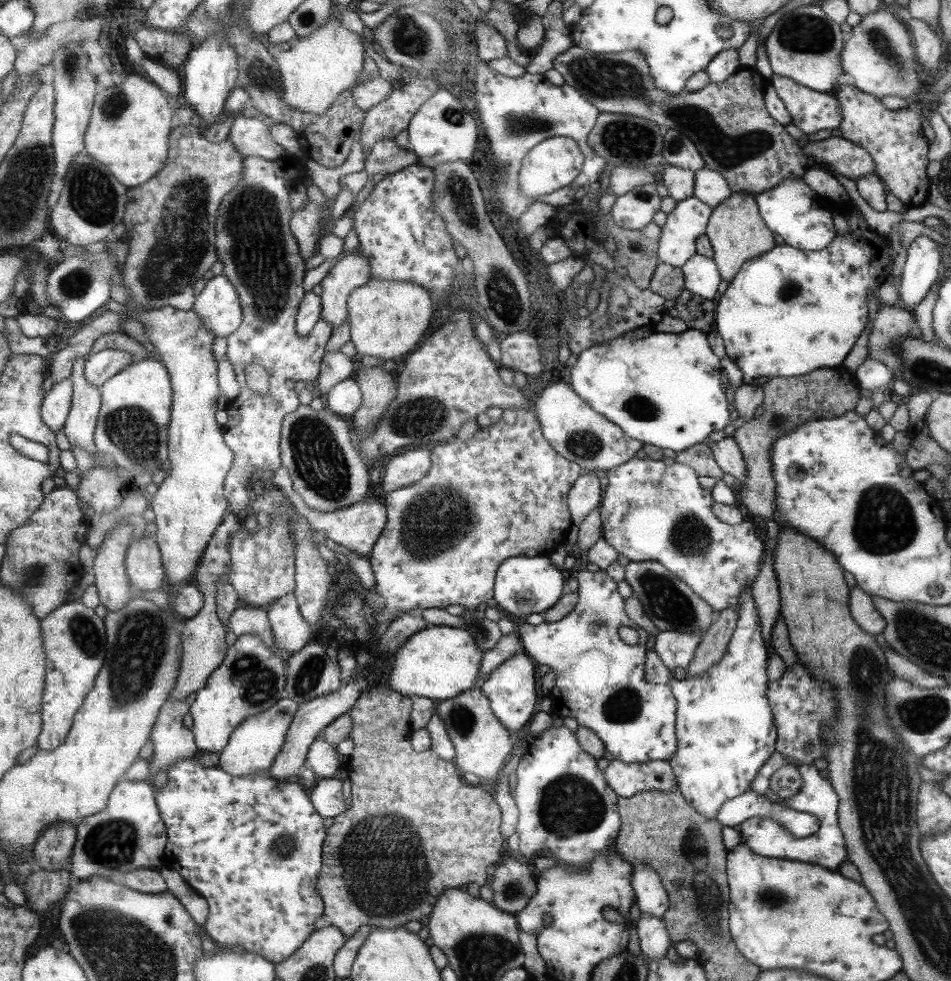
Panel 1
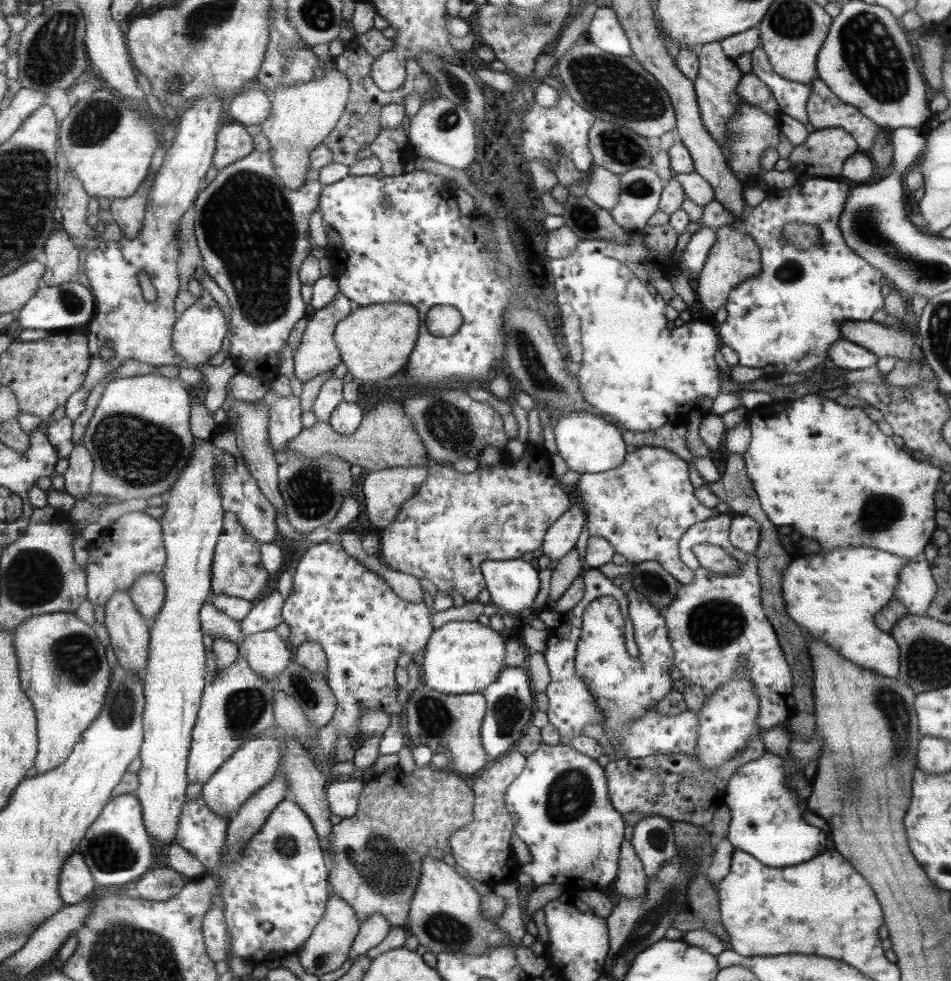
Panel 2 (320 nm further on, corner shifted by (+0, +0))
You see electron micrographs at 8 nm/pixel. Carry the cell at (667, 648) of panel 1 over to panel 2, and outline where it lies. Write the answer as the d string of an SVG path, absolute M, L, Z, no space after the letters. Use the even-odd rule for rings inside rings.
M717 513L715 517L689 527L680 538L680 559L685 567L693 571L695 577L689 585L679 585L675 598L660 613L665 619L668 639L672 645L673 666L683 677L688 678L690 683L701 687L706 697L721 685L734 680L737 662L741 657L746 660L748 681L752 682L752 690L756 691L756 698L759 698L756 730L759 730L761 735L774 726L787 722L796 708L792 695L791 668L760 602L757 560L754 555L741 554L729 544L730 522L731 519L726 513ZM699 544L713 544L721 548L729 558L737 562L738 572L719 575L701 568L692 552L693 546Z

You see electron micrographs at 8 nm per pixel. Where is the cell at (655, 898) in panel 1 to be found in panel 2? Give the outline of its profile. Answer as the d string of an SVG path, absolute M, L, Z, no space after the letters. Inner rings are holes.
M661 815L645 817L633 826L630 842L644 865L647 878L655 877L678 851L670 822Z

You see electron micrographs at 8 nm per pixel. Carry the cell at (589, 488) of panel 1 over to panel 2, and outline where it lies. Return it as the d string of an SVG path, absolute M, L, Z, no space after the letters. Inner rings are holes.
M570 505L557 521L549 526L541 546L543 555L549 561L559 561L575 548L581 529L585 526L585 514L579 505Z

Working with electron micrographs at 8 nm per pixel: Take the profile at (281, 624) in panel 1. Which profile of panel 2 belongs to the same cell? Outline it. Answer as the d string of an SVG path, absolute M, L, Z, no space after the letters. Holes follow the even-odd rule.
M275 630L247 636L239 647L240 654L249 660L249 667L272 683L285 673L293 658L289 640L281 639Z

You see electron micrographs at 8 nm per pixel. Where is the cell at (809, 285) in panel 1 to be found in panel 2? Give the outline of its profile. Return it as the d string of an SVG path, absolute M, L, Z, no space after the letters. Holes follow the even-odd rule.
M801 180L787 192L783 189L769 190L765 198L748 209L743 217L745 234L751 235L760 249L760 271L755 277L740 282L729 293L728 301L724 304L727 315L719 325L717 334L723 345L736 352L739 365L758 368L764 374L762 378L774 381L788 372L799 374L813 370L814 366L827 358L827 350L833 343L840 340L841 322L869 321L873 312L884 307L879 294L883 274L876 267L869 266L845 243L839 227L839 214L848 192L845 184L831 180ZM792 222L816 226L820 230L820 241L797 250L783 234L784 226Z

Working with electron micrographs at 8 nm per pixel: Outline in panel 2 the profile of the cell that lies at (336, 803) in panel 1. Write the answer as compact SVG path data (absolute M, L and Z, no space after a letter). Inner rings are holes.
M355 778L331 781L328 785L328 800L333 814L343 819L353 818L359 811L365 785L365 781Z

